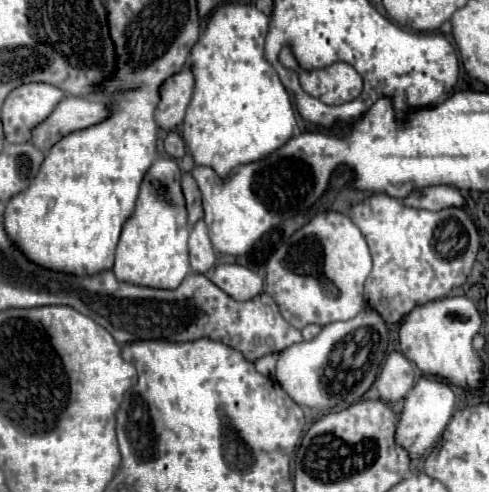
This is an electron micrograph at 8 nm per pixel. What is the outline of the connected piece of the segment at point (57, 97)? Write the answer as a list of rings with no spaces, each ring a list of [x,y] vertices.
[[[30,82],[14,88],[2,106],[6,142],[30,142],[32,130],[52,114],[62,98],[64,92],[52,84]]]

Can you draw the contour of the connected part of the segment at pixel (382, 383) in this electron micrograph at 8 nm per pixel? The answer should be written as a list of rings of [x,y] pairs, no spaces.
[[[392,352],[382,370],[380,370],[380,376],[376,380],[376,386],[378,386],[378,394],[386,400],[386,402],[400,402],[408,392],[410,388],[414,386],[414,366],[412,362],[400,354],[400,352]]]

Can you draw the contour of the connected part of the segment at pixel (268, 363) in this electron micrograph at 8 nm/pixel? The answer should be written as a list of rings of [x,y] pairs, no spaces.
[[[268,354],[268,356],[260,358],[260,360],[256,360],[256,362],[254,362],[254,368],[256,368],[260,374],[264,374],[264,376],[270,376],[270,378],[274,378],[276,360],[278,360],[278,354]]]

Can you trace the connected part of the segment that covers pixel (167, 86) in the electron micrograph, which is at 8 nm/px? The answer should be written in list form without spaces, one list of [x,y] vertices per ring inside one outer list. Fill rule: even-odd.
[[[188,66],[160,84],[160,104],[154,112],[156,124],[160,128],[172,130],[184,120],[188,102],[192,98],[192,88],[194,88],[194,76]]]

